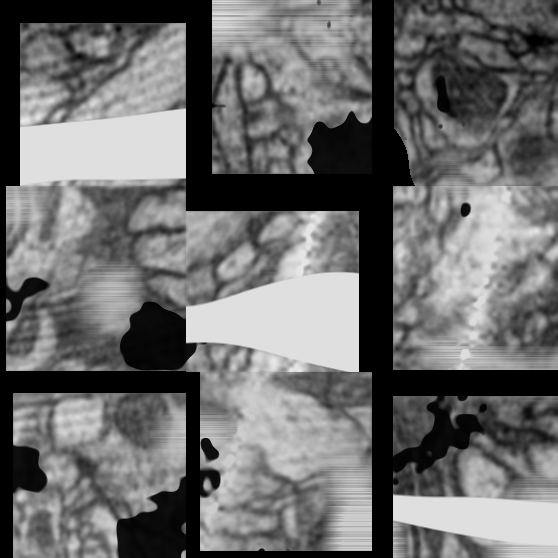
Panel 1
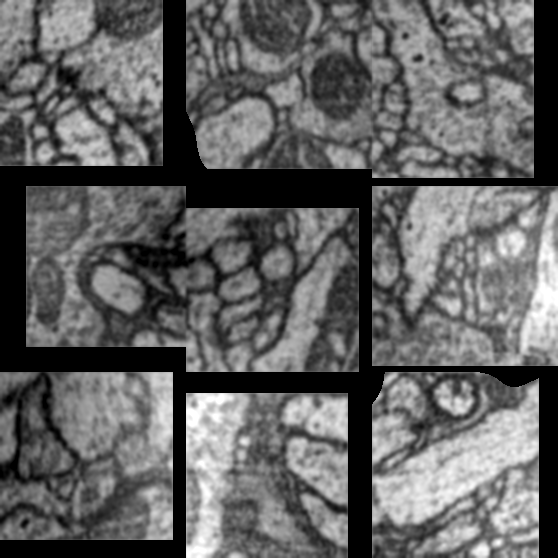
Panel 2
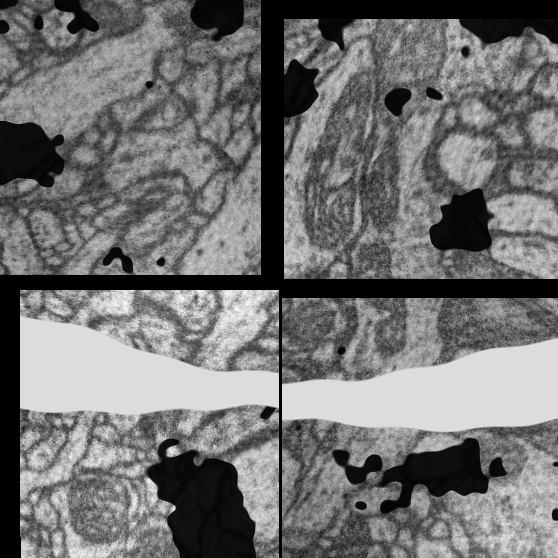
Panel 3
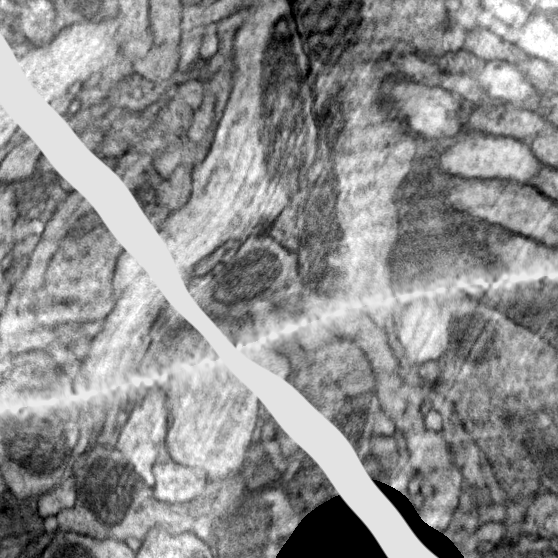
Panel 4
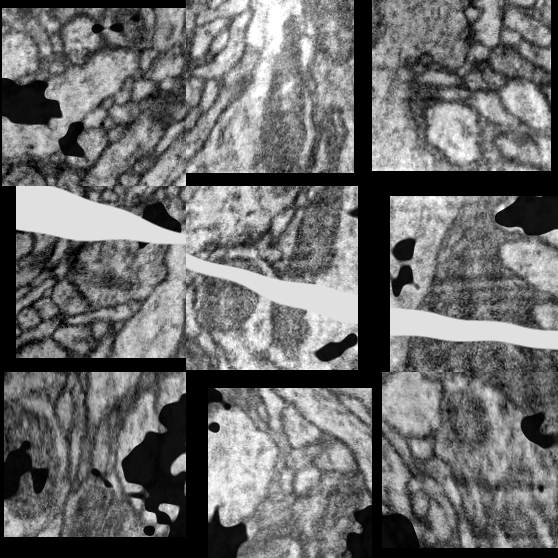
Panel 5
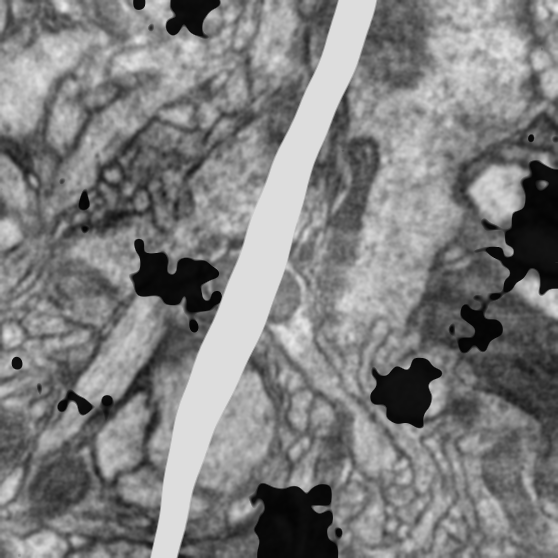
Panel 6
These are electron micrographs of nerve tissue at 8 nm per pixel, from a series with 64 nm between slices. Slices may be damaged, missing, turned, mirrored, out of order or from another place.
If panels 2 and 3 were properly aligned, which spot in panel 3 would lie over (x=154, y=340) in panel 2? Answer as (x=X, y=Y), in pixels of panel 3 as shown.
(x=497, y=201)

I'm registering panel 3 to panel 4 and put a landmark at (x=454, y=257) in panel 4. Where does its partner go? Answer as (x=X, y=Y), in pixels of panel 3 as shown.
(x=505, y=306)

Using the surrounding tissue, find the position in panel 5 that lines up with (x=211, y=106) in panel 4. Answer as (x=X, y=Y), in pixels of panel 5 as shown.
(x=212, y=102)

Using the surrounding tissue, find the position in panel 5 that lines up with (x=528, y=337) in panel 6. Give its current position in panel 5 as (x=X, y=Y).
(x=526, y=313)

